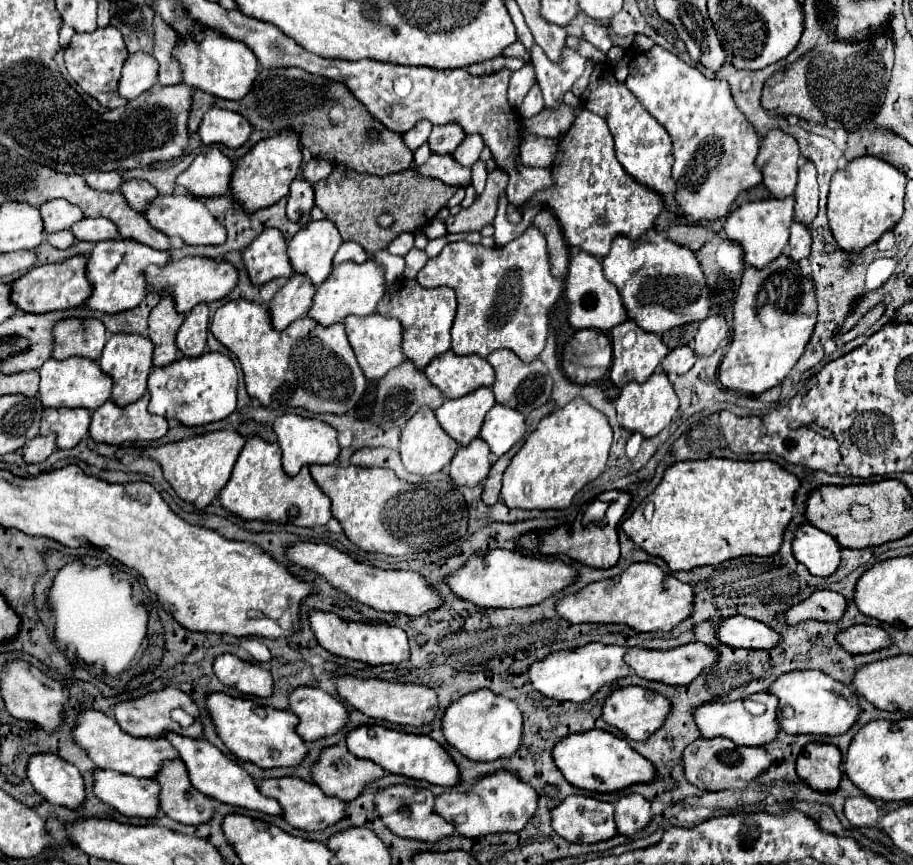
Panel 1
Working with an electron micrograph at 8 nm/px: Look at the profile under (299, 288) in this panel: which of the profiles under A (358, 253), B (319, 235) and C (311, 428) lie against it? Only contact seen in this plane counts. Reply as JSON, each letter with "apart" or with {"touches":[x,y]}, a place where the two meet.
{"A":"apart","B":{"touches":[307,278]},"C":"apart"}

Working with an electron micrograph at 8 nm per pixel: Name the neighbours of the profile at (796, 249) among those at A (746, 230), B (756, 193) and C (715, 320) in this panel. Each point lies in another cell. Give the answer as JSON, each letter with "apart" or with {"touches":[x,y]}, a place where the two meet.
{"A":{"touches":[788,237]},"B":"apart","C":"apart"}

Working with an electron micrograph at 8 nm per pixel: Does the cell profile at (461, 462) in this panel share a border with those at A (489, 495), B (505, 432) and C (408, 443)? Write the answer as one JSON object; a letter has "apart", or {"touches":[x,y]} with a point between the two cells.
{"A":{"touches":[489,471]},"B":{"touches":[487,445]},"C":{"touches":[452,457]}}

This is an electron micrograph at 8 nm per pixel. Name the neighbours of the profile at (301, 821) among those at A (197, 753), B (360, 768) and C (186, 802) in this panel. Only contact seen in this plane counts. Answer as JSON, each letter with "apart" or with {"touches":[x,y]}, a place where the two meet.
{"A":{"touches":[270,797]},"B":{"touches":[327,792]},"C":"apart"}

